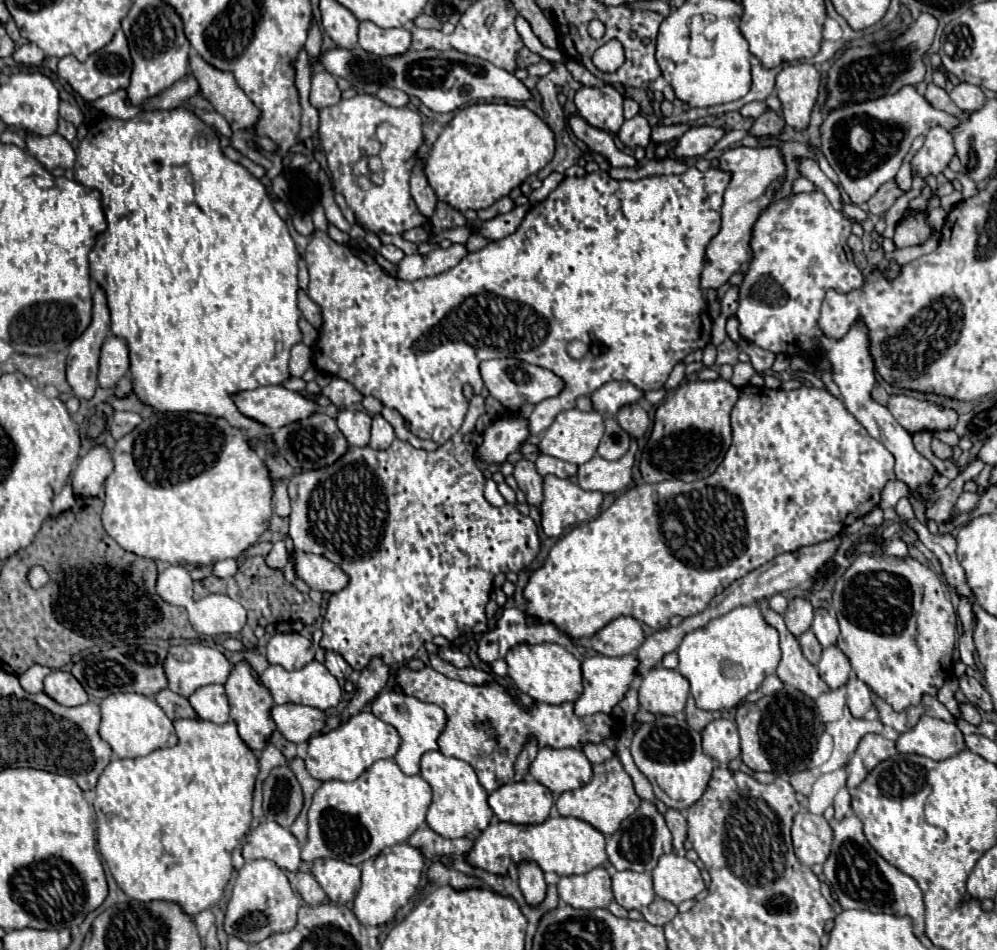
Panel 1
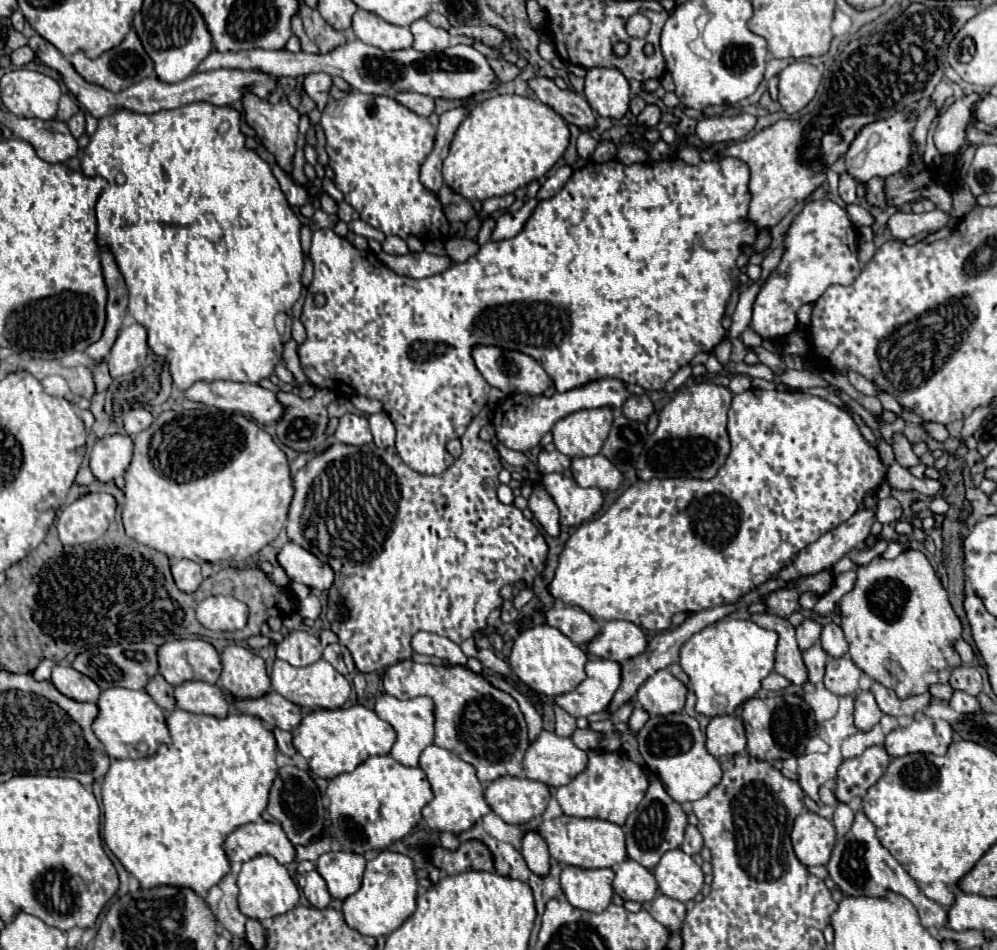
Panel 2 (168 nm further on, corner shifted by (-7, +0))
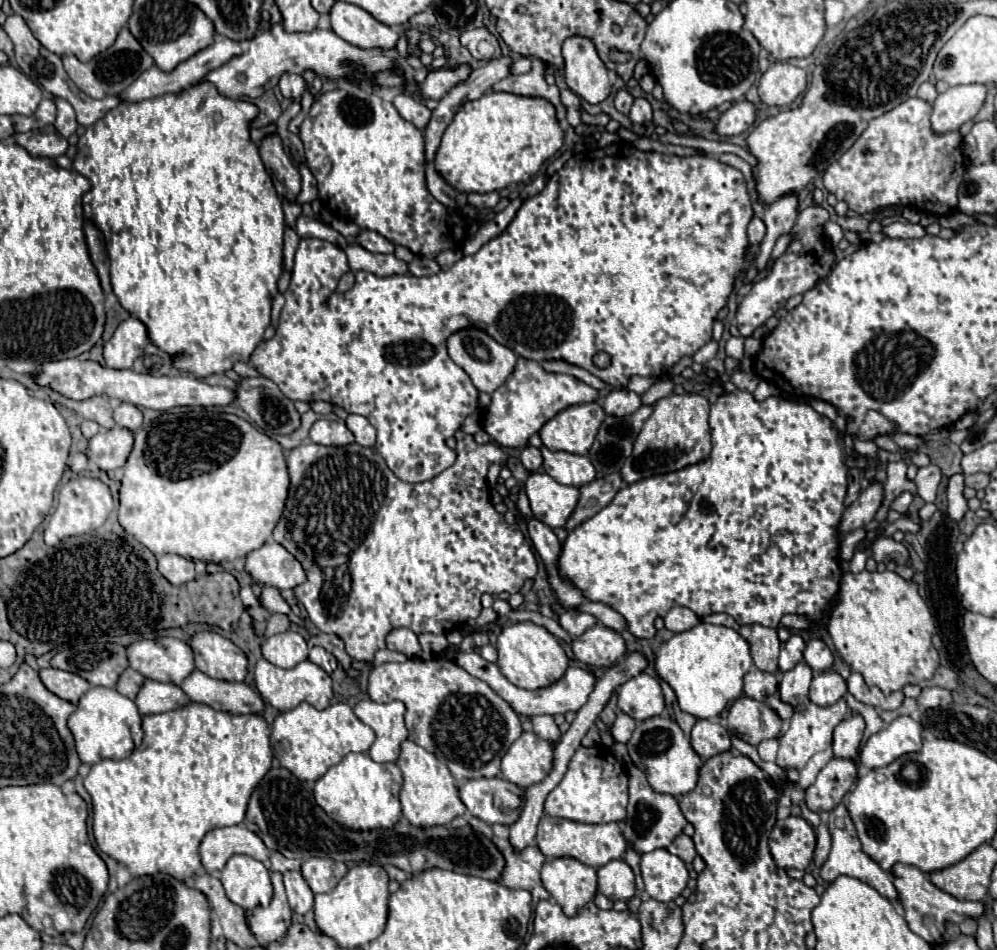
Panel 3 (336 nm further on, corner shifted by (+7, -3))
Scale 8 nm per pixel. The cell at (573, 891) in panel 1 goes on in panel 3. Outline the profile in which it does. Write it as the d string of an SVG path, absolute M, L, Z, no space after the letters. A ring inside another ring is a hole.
M549 858L541 868L541 880L543 886L549 890L549 894L555 898L555 902L563 908L567 916L575 916L581 904L587 904L595 898L597 892L597 872L595 868L575 860L575 858Z

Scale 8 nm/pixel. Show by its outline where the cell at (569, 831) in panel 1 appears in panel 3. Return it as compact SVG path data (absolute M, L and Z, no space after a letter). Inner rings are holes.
M543 816L539 820L537 828L537 846L549 858L571 856L571 858L581 860L587 866L601 868L609 860L623 858L625 848L627 848L627 840L625 840L625 836L621 832L621 826L617 822L609 822L609 824L581 824L581 822L573 822L573 820Z

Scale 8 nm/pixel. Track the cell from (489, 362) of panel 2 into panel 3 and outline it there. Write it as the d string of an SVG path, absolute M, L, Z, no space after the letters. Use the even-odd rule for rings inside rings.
M475 326L453 332L447 340L447 350L449 350L451 360L471 376L475 388L481 392L487 392L487 394L497 390L507 380L507 376L513 372L515 362L517 362L517 356L513 354L513 350L495 342L485 330L475 328Z

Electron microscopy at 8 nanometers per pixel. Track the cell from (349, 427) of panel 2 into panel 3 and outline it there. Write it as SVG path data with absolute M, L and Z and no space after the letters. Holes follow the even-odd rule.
M329 418L317 420L309 430L309 438L311 442L323 444L323 446L345 446L353 442L353 434L345 426L345 422L329 420Z

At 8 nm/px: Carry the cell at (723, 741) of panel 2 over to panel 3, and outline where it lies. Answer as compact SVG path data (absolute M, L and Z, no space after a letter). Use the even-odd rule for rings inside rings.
M697 720L691 730L691 746L701 758L711 758L731 748L729 732L715 720Z

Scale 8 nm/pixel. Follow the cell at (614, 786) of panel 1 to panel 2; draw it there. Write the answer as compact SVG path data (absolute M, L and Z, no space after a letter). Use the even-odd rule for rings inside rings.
M589 751L587 769L575 777L565 787L559 787L555 799L559 801L565 815L571 817L597 817L611 821L615 825L623 825L627 815L633 813L639 801L647 793L647 777L643 769L633 763L623 751L619 753L603 753L603 751Z

